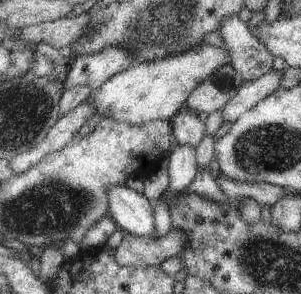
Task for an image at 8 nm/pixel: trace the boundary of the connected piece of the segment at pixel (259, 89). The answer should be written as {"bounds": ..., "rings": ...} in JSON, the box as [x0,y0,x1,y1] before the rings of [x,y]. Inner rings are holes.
{"bounds":[220,69,284,123],"rings":[[[271,69],[268,73],[253,80],[246,80],[234,97],[231,97],[220,109],[223,123],[233,122],[241,113],[256,105],[274,90],[278,89],[284,70]]]}

